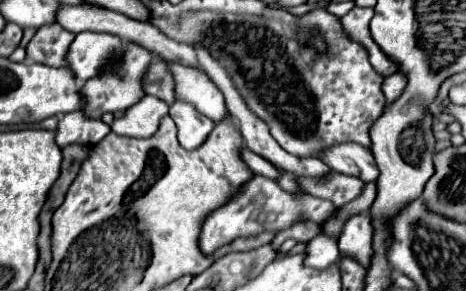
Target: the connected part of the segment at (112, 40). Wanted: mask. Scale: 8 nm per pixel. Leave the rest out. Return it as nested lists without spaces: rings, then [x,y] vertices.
[[[84,31],[74,37],[68,49],[68,65],[76,73],[78,81],[86,81],[98,73],[106,63],[112,63],[112,57],[120,57],[122,41],[110,33],[92,33]]]

